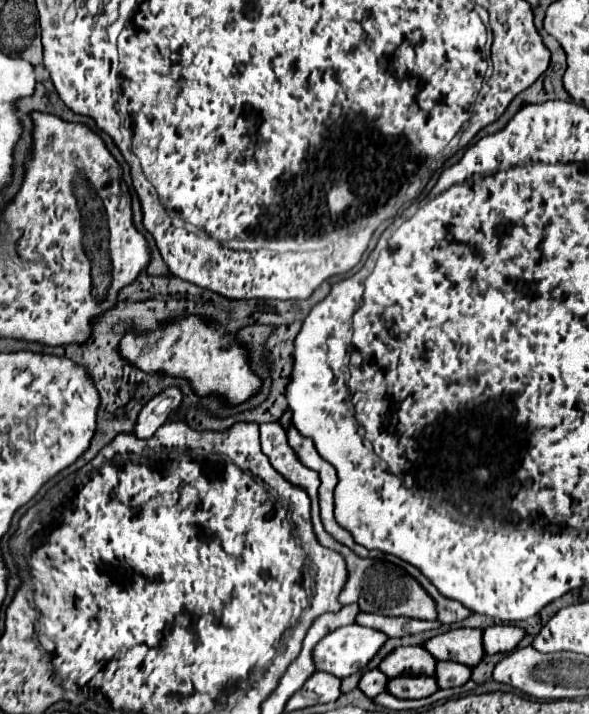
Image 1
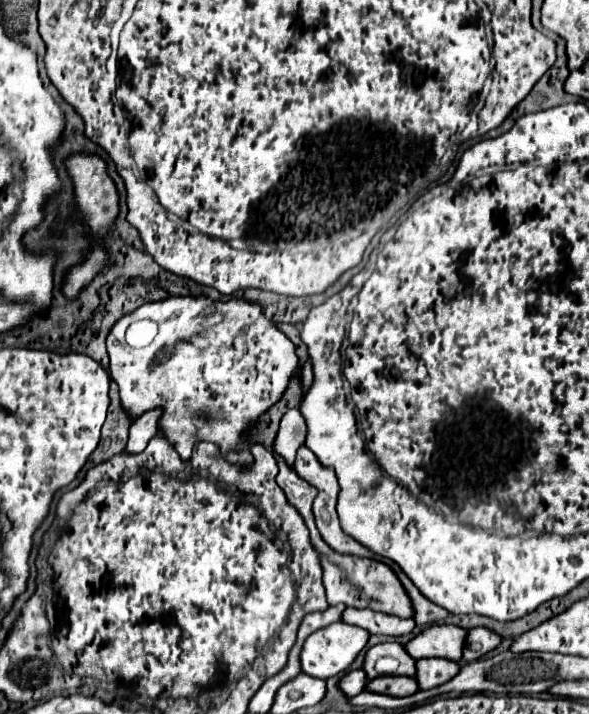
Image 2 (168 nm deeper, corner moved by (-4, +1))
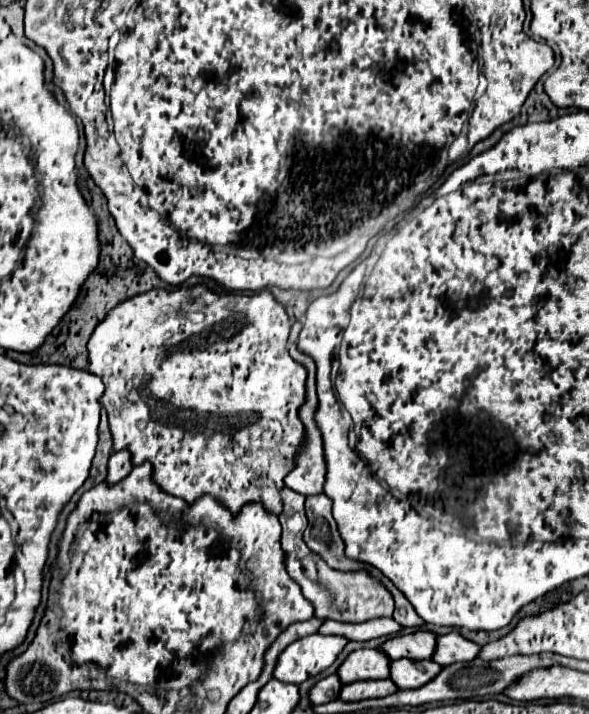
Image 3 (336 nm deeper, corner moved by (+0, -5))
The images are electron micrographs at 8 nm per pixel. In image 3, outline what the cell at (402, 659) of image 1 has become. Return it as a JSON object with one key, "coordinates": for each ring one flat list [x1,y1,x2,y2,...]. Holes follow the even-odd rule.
{"coordinates":[[355,650,339,668,339,678,343,684,357,680,383,680,389,678,391,660,381,650]]}

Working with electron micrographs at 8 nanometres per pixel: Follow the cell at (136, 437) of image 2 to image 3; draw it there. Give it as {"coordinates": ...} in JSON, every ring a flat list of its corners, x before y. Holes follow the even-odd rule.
{"coordinates":[[119,450,111,456,109,460,109,474,107,474,107,482,115,484,119,480,123,480,129,472,131,472,133,464,131,464,131,454,129,450]]}

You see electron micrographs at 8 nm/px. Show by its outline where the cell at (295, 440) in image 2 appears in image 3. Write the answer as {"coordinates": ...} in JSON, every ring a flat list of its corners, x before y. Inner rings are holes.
{"coordinates":[[319,430,305,432,305,444,301,454,297,456,297,464,293,474,285,476,285,486,299,494,319,494,323,492,325,466,323,466,323,450,321,450,321,434]]}

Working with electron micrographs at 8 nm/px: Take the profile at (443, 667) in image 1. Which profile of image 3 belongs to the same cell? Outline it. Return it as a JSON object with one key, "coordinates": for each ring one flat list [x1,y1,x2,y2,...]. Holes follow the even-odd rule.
{"coordinates":[[393,660,391,662,391,680,401,690,415,690,431,682,441,672,441,666,433,660]]}

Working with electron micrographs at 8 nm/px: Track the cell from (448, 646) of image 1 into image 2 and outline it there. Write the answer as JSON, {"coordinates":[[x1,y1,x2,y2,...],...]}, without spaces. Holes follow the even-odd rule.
{"coordinates":[[429,626,427,630,419,632,411,638,403,648,415,660,419,658,447,658,447,660,461,660,461,652,465,646,465,630,459,626]]}

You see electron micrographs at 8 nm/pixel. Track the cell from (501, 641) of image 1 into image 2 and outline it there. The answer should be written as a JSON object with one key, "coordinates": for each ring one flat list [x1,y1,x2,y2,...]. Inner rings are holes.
{"coordinates":[[471,628,467,630,467,640,463,648,463,662,473,662,485,656,489,650,493,650,501,642,501,636,497,636,493,630,487,628]]}

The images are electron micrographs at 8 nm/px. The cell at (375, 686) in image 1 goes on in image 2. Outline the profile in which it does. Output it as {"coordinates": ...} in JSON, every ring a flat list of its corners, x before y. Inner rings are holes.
{"coordinates":[[351,670,349,674,345,674,345,676,339,680,339,690,341,690,345,696,357,696,359,692,365,690,365,684,367,684,365,672,363,672,363,670]]}

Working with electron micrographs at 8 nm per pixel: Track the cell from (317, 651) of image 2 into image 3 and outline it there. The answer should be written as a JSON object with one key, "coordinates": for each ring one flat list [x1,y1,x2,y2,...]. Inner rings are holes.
{"coordinates":[[305,636,285,648,285,652,279,656,273,676,281,682,301,684,327,670,337,660,347,642,349,640,343,636]]}

